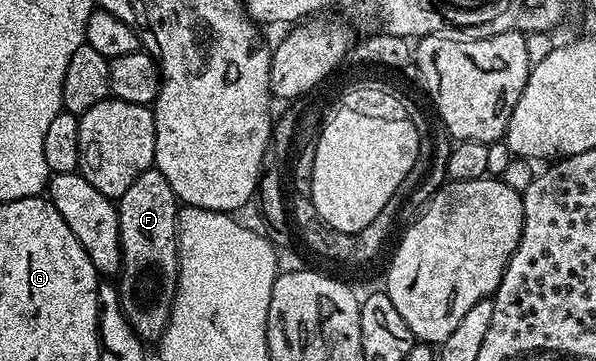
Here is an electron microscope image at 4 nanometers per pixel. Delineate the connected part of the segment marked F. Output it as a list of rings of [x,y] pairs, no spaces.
[[[158,169],[142,172],[118,199],[120,225],[120,268],[118,289],[122,312],[145,343],[155,343],[164,335],[176,299],[176,281],[180,275],[178,245],[178,199],[166,176]]]

